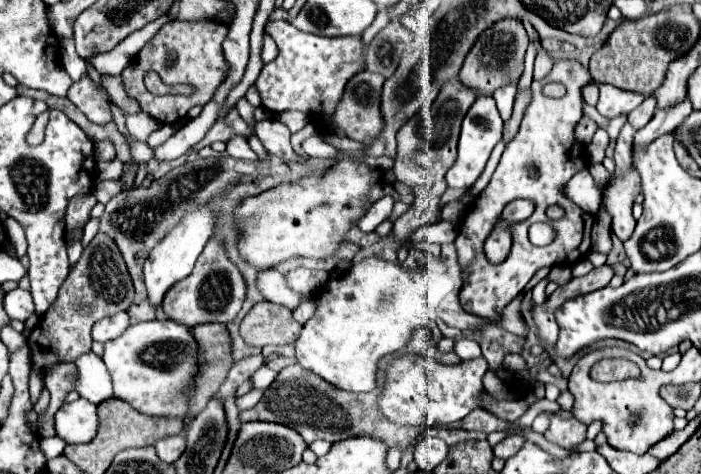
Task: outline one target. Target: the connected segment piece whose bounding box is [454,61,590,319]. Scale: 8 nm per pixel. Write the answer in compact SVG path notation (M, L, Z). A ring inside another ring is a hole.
M560 61L554 65L554 69L540 81L532 81L532 103L528 105L524 119L520 123L520 131L516 137L506 145L500 163L486 185L486 189L476 197L474 201L474 211L472 205L468 207L468 213L460 225L460 233L454 241L456 253L458 253L458 263L462 269L462 279L464 287L460 291L460 301L462 307L474 315L492 319L494 315L502 315L502 309L522 293L522 289L528 285L528 281L534 277L534 273L542 267L554 267L576 263L582 259L588 251L588 239L584 235L586 231L586 213L572 203L564 195L564 187L570 181L570 177L580 171L582 167L588 165L588 159L584 155L584 149L576 145L574 139L574 127L582 117L582 99L580 99L580 85L586 85L590 81L590 73L578 63L578 61ZM550 81L560 81L566 85L566 95L562 99L550 99L542 95L542 87ZM528 165L538 167L538 179L532 181L528 177ZM514 199L528 199L534 203L534 213L512 227L512 251L510 255L494 265L488 261L484 253L484 241L490 235L490 225L496 223L498 215L502 213L504 205L514 201ZM548 205L560 205L566 215L560 221L550 221L546 217L546 207ZM532 223L548 223L550 227L556 227L556 239L546 245L546 247L536 247L528 239L528 227Z

